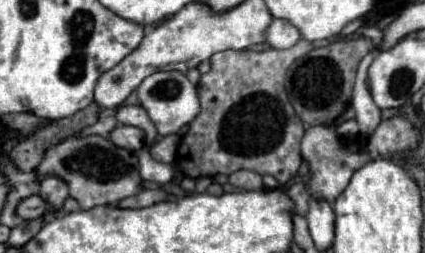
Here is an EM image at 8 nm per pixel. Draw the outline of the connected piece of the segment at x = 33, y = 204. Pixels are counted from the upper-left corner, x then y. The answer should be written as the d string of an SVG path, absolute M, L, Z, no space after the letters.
M29 196L29 198L25 198L25 200L21 200L19 204L17 204L17 216L19 218L23 218L23 220L35 220L35 218L39 218L41 214L45 214L47 212L47 202L45 200L41 200L41 196Z

